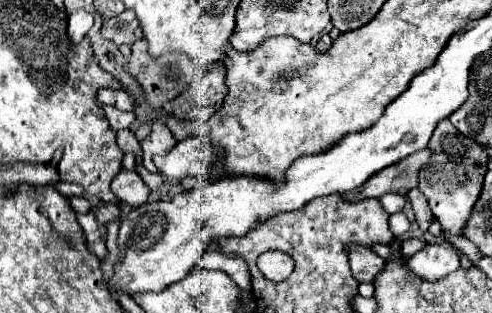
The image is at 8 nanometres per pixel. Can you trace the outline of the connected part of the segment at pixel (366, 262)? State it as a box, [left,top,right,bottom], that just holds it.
[349,247,385,281]

